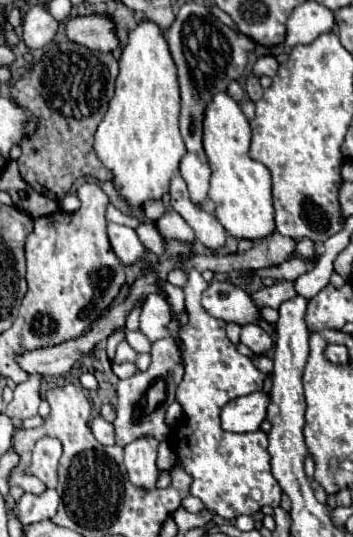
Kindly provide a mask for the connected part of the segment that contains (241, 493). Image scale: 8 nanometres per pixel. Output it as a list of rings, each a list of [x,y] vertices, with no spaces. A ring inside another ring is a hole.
[[[188,270],[188,284],[184,286],[186,292],[186,312],[190,316],[188,324],[184,324],[180,328],[180,340],[182,340],[182,354],[184,354],[184,364],[186,364],[186,372],[182,382],[178,384],[176,390],[176,400],[182,404],[184,408],[184,416],[186,422],[184,426],[176,428],[176,432],[170,434],[168,442],[172,446],[172,450],[180,456],[180,460],[184,462],[184,470],[194,478],[192,486],[190,486],[190,494],[200,498],[208,510],[214,510],[220,518],[224,520],[234,520],[240,514],[256,514],[262,506],[272,506],[276,508],[280,504],[280,496],[282,496],[282,488],[276,482],[276,478],[272,476],[272,468],[270,468],[270,454],[268,454],[268,434],[262,430],[250,433],[232,433],[224,432],[218,424],[218,416],[220,410],[238,396],[246,396],[252,392],[262,390],[262,384],[266,380],[266,374],[262,374],[250,358],[242,356],[234,344],[228,340],[226,336],[226,324],[212,318],[204,306],[200,304],[200,294],[206,290],[208,282],[202,278],[202,274],[198,270]]]

